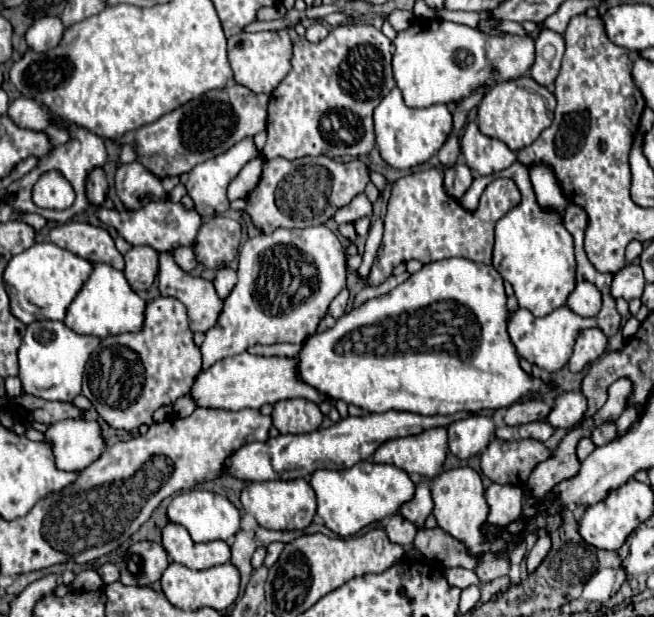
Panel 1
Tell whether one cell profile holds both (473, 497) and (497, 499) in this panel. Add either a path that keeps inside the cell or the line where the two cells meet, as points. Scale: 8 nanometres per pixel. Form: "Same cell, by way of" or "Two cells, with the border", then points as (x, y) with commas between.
Two cells, with the border (484, 490), (484, 495), (489, 507), (487, 522)

